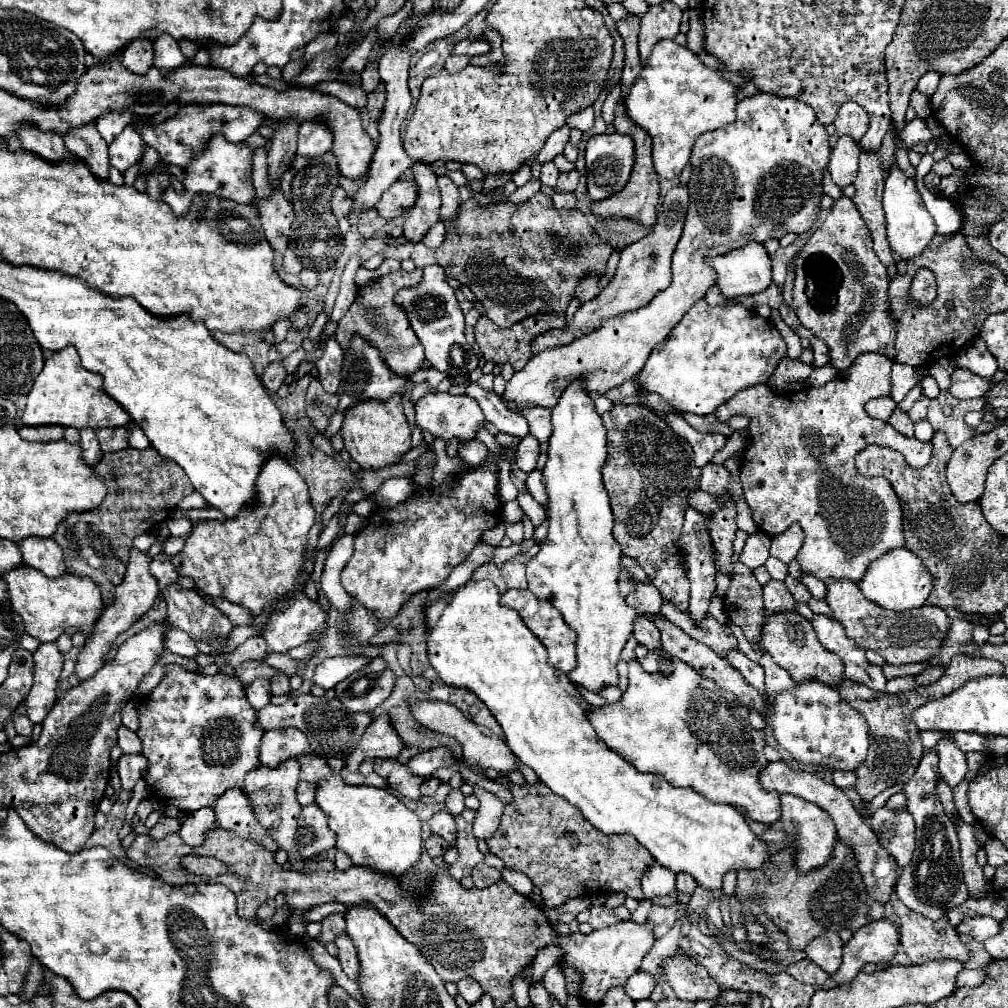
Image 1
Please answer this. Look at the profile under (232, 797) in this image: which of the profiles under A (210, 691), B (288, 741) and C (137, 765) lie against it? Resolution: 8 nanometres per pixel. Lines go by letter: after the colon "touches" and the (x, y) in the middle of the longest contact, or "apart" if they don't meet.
A: touches (224, 793)
B: apart
C: apart

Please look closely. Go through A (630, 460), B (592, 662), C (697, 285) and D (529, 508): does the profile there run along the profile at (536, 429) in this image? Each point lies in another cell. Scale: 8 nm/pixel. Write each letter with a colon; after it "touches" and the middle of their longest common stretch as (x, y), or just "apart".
A: apart
B: touches (551, 425)
C: touches (528, 403)
D: apart

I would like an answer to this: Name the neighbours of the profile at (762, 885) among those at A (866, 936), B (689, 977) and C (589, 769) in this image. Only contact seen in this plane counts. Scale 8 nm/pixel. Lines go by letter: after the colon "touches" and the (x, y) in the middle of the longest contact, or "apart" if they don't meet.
A: touches (868, 924)
B: apart
C: touches (756, 868)

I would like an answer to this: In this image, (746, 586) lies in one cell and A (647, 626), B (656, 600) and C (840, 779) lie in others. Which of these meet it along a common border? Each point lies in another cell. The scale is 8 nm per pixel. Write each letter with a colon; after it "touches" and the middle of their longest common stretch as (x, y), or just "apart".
A: apart
B: apart
C: apart

